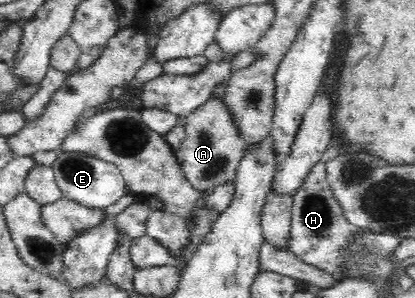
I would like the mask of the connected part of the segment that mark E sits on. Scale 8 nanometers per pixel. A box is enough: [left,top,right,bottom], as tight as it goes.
[52,152,128,208]

